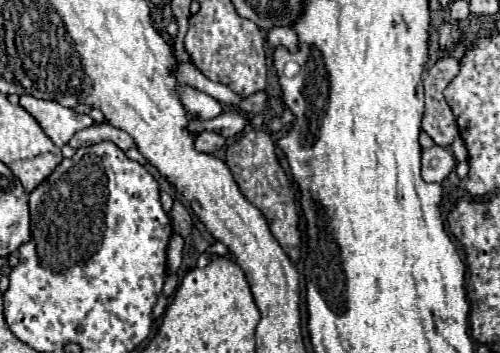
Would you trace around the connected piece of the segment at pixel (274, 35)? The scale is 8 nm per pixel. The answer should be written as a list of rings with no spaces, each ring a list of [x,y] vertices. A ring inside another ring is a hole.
[[[274,27],[268,31],[268,37],[266,37],[266,43],[268,47],[278,47],[278,45],[284,45],[288,47],[290,51],[296,51],[298,49],[298,39],[296,39],[296,33],[290,29],[290,27]]]

